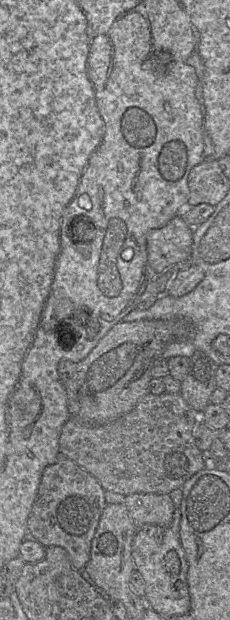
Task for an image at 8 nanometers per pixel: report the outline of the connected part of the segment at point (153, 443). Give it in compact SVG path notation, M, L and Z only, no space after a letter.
M150 392L139 400L132 411L104 425L85 424L70 418L63 425L59 437L59 452L91 474L105 491L124 496L134 493L170 494L206 467L207 453L199 450L193 437L193 428L198 421L201 421L200 414L188 405L180 393L155 395Z

